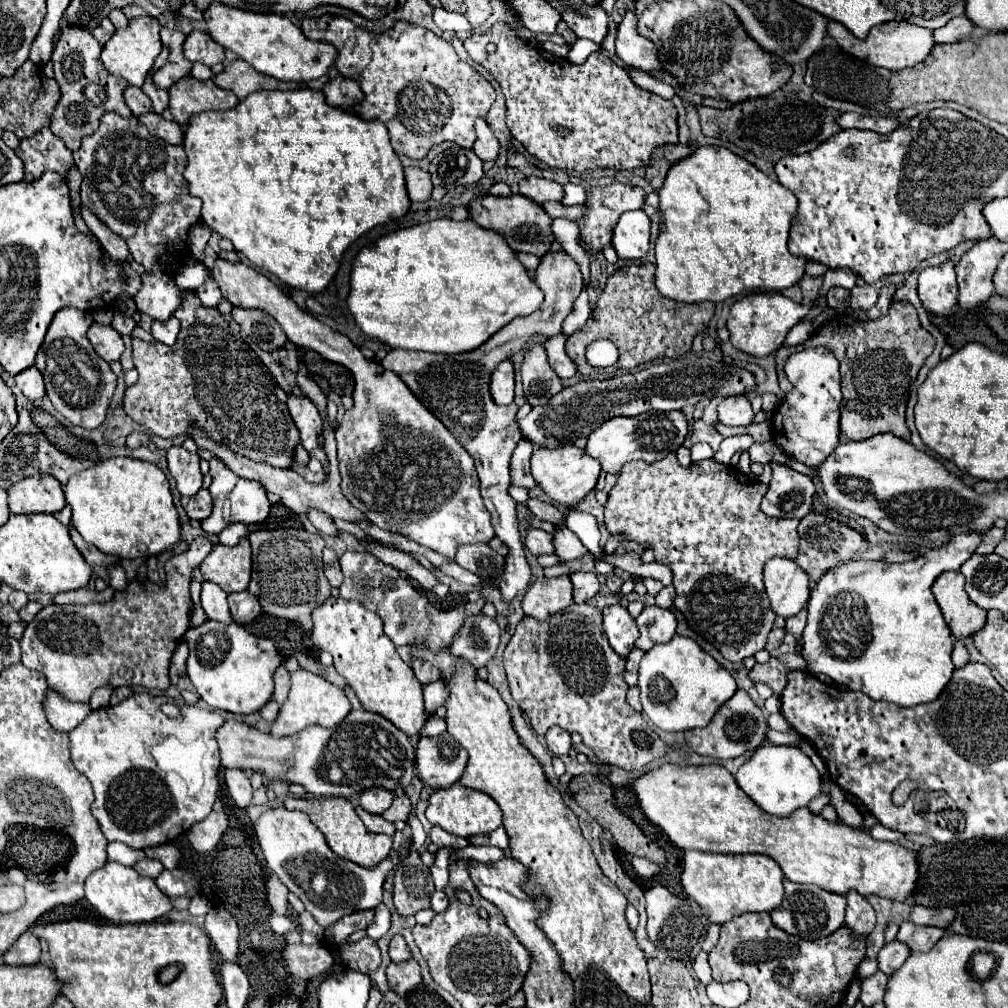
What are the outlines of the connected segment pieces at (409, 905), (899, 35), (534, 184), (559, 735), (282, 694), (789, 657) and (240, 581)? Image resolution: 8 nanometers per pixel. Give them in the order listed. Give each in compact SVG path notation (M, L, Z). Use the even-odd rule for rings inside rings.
M417 846L409 854L401 858L395 866L395 890L393 890L393 904L399 916L409 918L415 916L419 910L429 908L429 898L435 892L433 878L429 868L423 866Z
M829 22L827 32L833 40L837 40L839 46L843 46L843 50L859 60L865 60L873 66L883 66L887 70L903 70L903 68L911 68L917 62L923 62L931 48L933 48L933 32L915 24L907 24L907 22L885 22L879 24L875 28L871 28L871 32L867 34L867 38L859 40L855 38L843 24L839 22Z
M527 176L527 178L519 180L519 192L537 204L547 202L547 200L559 202L563 198L561 184L547 180L547 178L537 178L537 176Z
M559 726L549 728L547 734L545 734L545 738L547 738L547 748L555 756L565 756L569 752L569 748L571 748L571 736L569 736L569 732L565 732Z
M279 666L277 672L275 672L275 676L273 676L273 680L275 680L273 700L277 704L283 704L285 698L287 698L287 692L289 692L289 672L287 672L287 668L285 666Z
M781 654L771 658L767 664L755 664L749 670L749 678L757 684L757 682L765 682L773 691L773 694L780 695L785 687L785 676L787 670L805 670L809 668L807 662L803 662L801 656L797 654Z
M243 538L233 548L223 546L223 544L215 544L211 554L203 560L203 564L199 568L201 568L201 574L205 580L215 582L227 594L245 590L251 580L249 540Z

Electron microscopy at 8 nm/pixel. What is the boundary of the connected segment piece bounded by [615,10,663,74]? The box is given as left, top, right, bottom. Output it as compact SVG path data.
M631 10L625 12L619 24L615 48L617 48L617 56L633 68L639 68L649 74L663 70L655 44L637 32L637 16Z

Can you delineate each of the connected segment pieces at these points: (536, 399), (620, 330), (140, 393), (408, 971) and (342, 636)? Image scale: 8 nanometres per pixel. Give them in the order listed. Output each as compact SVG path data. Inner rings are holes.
M539 344L527 350L521 366L521 376L525 398L531 406L547 404L547 400L563 388L561 378L553 372L553 368L547 362L545 348Z
M627 266L609 276L605 290L601 292L587 324L567 338L567 356L575 362L581 376L591 376L595 370L585 360L585 348L595 340L611 340L619 350L619 360L613 370L635 368L655 358L677 358L691 350L691 342L697 334L707 330L707 324L715 312L713 302L681 304L667 300L655 288L655 266Z
M187 296L175 316L181 322L177 344L171 350L157 350L167 344L147 344L133 338L133 364L139 370L139 380L125 390L123 408L143 428L151 430L159 438L175 438L187 434L187 428L201 426L203 432L217 442L223 442L231 452L251 458L255 462L267 462L271 466L289 468L293 464L291 452L299 442L299 432L287 412L287 394L273 380L267 366L249 348L239 352L239 338L233 334L225 318L217 308L205 308L197 296Z
M409 960L407 964L393 964L391 962L387 966L387 980L389 980L389 988L395 994L399 994L401 998L405 998L409 990L413 990L421 984L419 964L415 960Z
M329 596L313 610L311 618L313 642L333 656L335 670L353 688L361 706L369 712L385 716L407 736L419 734L427 720L427 716L423 716L423 686L419 680L415 680L413 670L401 660L395 644L391 644L391 640L385 636L379 616L363 608L359 602Z

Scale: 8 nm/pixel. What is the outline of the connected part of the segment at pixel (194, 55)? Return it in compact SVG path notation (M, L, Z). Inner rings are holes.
M193 30L185 42L183 42L183 54L189 62L201 62L207 66L219 64L225 58L225 50L213 42L213 38L207 32Z

